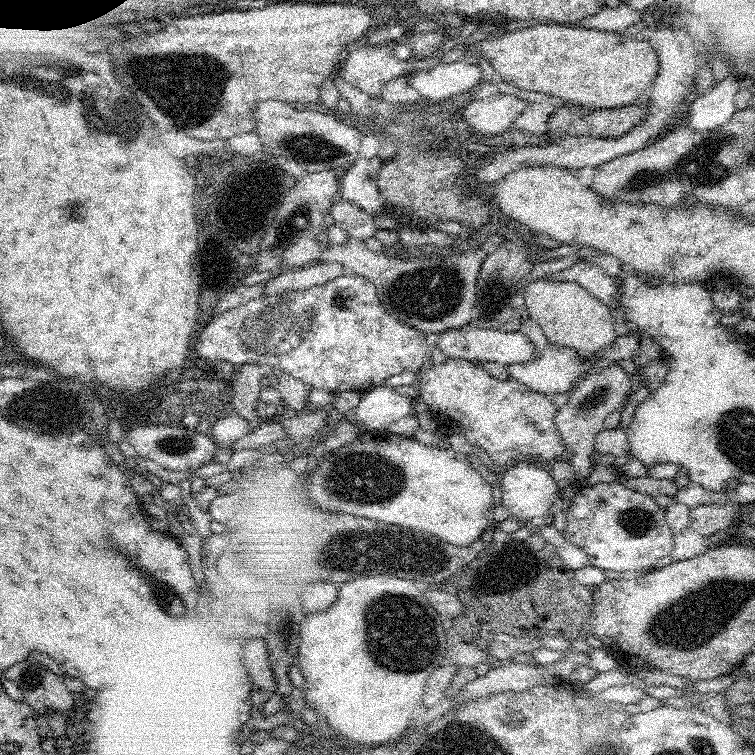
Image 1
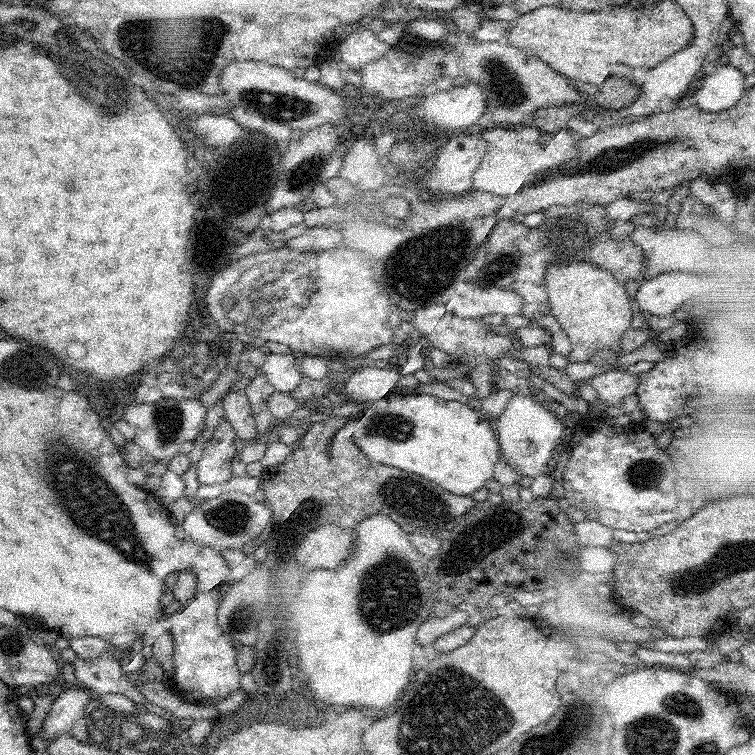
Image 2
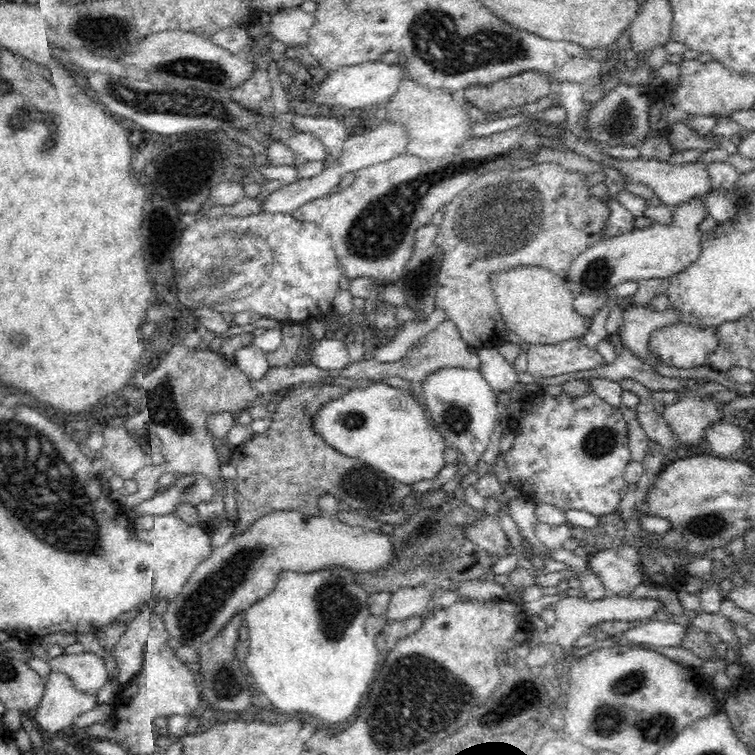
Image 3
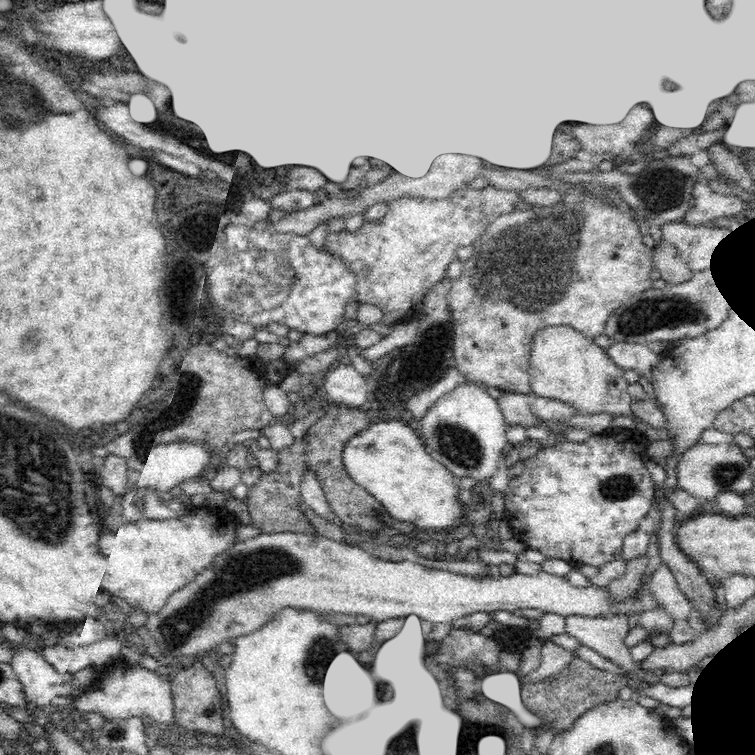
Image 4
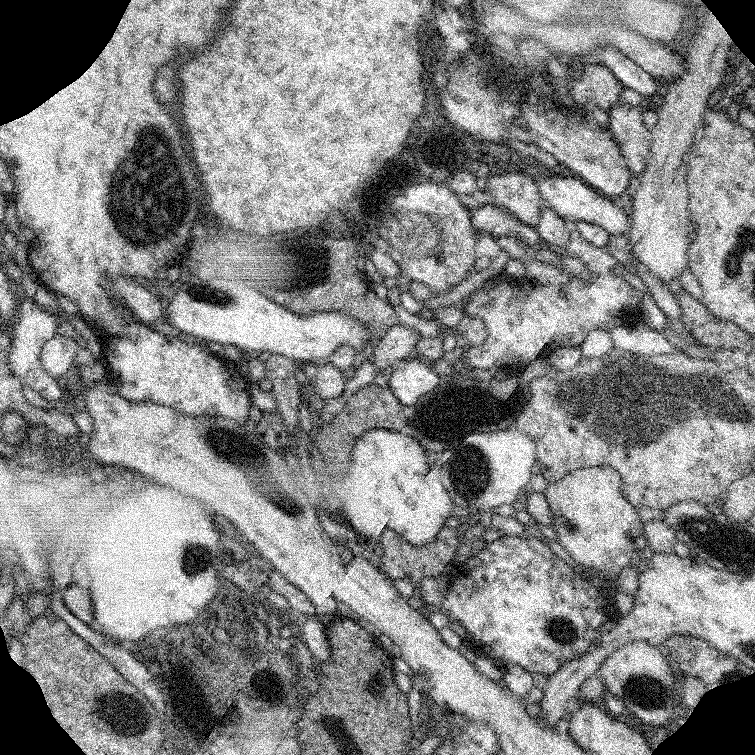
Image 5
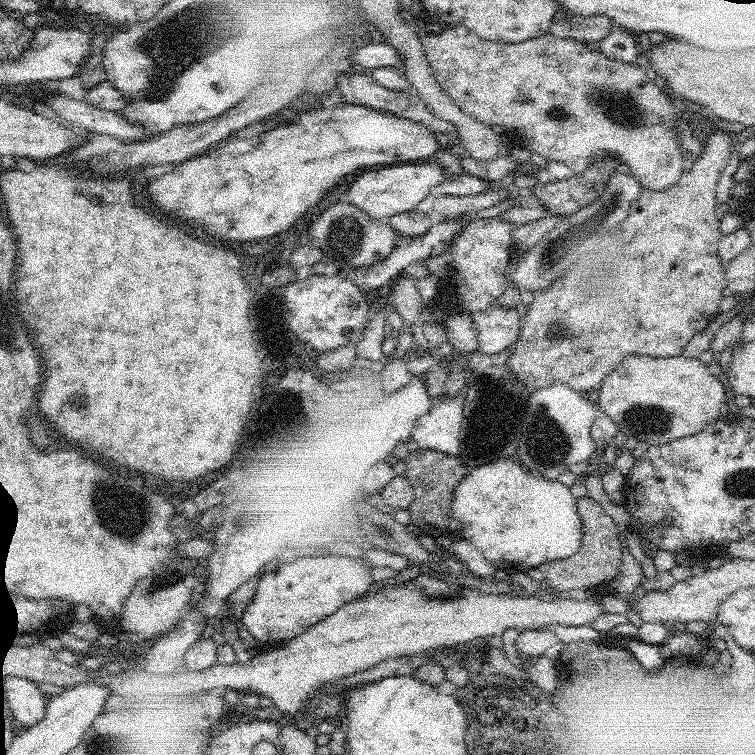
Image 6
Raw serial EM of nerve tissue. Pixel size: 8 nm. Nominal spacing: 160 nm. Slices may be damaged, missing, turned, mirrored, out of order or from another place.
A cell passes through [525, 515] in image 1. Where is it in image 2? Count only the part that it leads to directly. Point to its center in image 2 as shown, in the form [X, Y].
[527, 433]

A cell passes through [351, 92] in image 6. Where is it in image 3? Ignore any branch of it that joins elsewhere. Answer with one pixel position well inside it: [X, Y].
[292, 27]

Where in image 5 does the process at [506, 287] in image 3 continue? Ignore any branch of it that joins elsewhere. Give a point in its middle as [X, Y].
[595, 525]

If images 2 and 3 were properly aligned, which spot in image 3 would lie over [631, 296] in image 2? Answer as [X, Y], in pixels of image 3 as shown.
[567, 274]

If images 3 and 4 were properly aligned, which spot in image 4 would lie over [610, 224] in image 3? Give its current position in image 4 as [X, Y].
[640, 282]

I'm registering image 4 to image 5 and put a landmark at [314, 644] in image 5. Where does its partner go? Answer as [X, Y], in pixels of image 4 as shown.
[464, 666]

